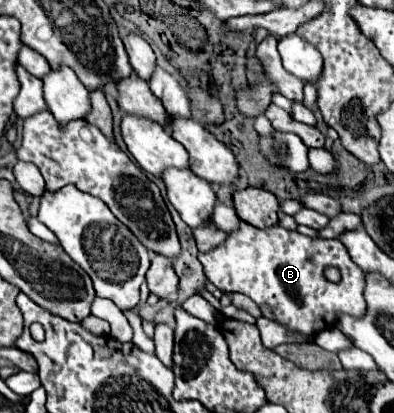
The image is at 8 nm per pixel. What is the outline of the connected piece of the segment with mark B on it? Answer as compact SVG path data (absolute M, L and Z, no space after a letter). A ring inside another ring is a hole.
M240 223L238 231L230 233L220 247L204 255L200 253L198 259L204 265L208 281L220 291L248 295L264 317L278 321L292 333L314 337L326 327L334 327L340 315L366 315L364 271L352 261L340 239L312 239L280 225L258 229ZM326 267L336 267L340 271L340 283L330 283L324 277Z

